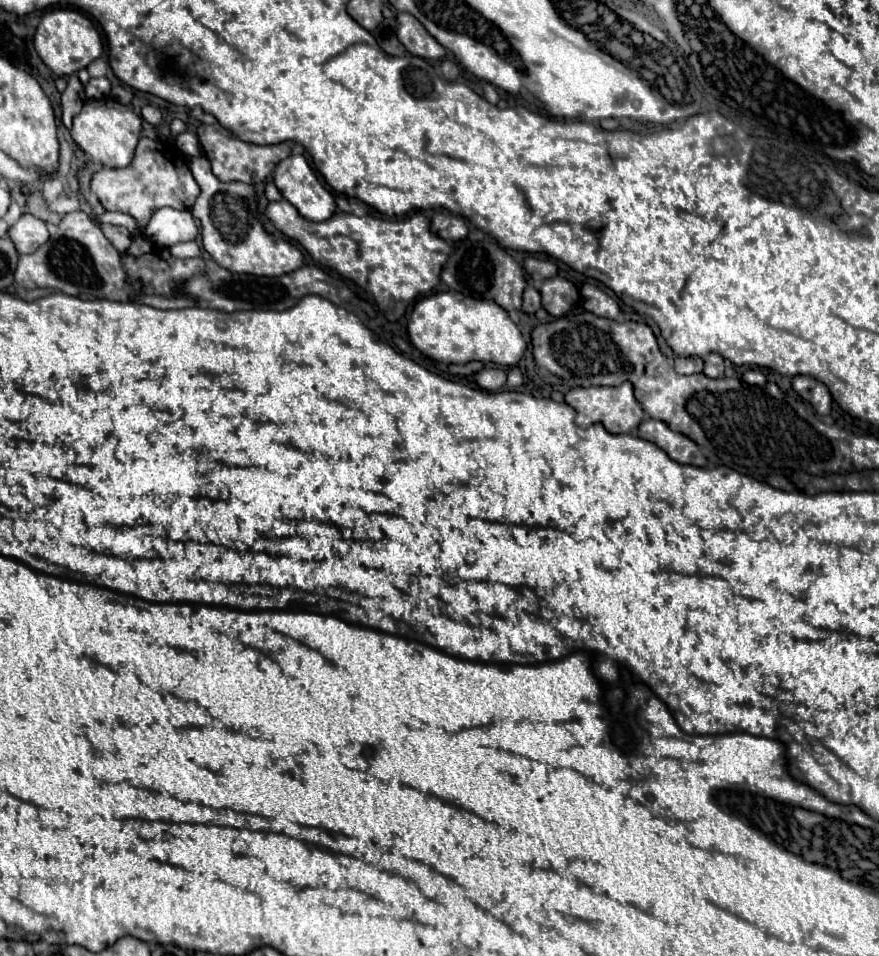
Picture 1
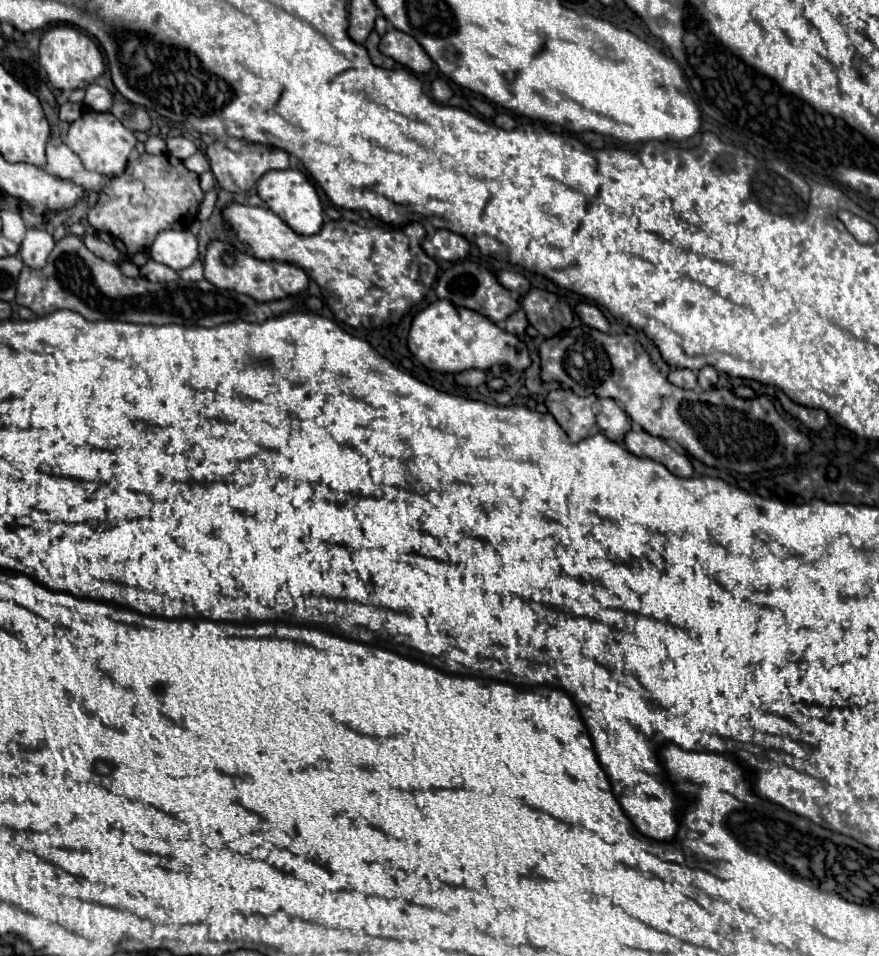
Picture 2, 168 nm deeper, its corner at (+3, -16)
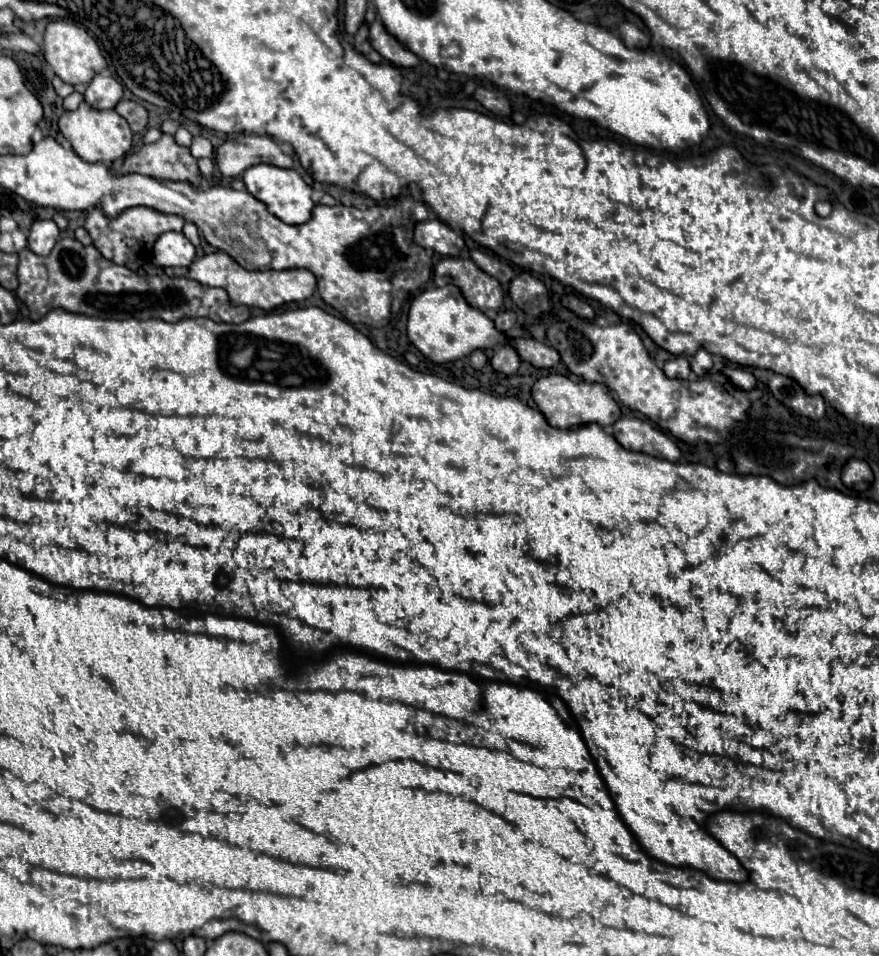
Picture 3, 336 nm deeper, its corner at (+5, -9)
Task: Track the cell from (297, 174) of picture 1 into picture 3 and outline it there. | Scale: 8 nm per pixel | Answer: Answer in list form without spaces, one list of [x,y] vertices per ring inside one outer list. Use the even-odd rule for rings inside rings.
[[[260,163],[260,165],[248,167],[242,173],[242,181],[246,185],[246,191],[250,195],[254,195],[258,201],[262,201],[266,205],[266,209],[274,217],[278,217],[280,221],[284,221],[288,225],[300,225],[300,223],[310,219],[312,207],[314,207],[312,187],[306,185],[306,181],[294,169],[280,169],[280,167],[274,167],[274,165]]]

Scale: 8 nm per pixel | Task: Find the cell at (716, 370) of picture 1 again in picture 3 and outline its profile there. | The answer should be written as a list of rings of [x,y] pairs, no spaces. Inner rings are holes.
[[[698,349],[692,357],[692,371],[700,377],[704,373],[708,373],[712,369],[712,355],[706,351],[706,349]]]

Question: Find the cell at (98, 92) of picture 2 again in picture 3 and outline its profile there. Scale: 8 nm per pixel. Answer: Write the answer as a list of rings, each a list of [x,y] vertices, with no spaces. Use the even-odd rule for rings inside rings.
[[[96,75],[86,87],[84,99],[94,109],[114,109],[118,101],[122,101],[122,95],[124,95],[124,87],[118,79]]]

